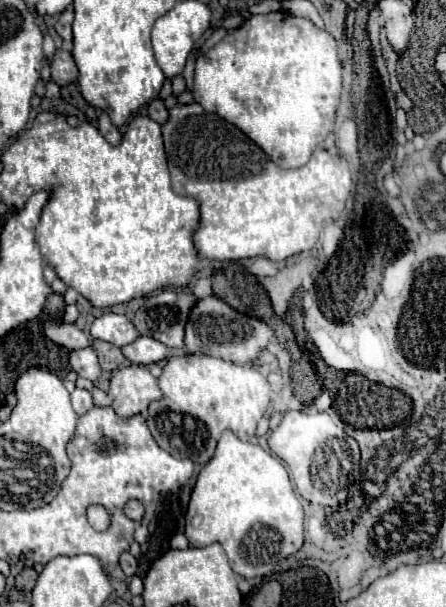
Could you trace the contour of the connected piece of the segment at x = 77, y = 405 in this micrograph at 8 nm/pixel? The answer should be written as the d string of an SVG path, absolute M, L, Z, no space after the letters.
M75 388L75 390L71 392L71 402L73 402L73 408L75 408L75 412L77 412L79 416L85 414L85 412L89 412L89 410L93 408L91 392L89 392L89 390L79 390L79 388Z

